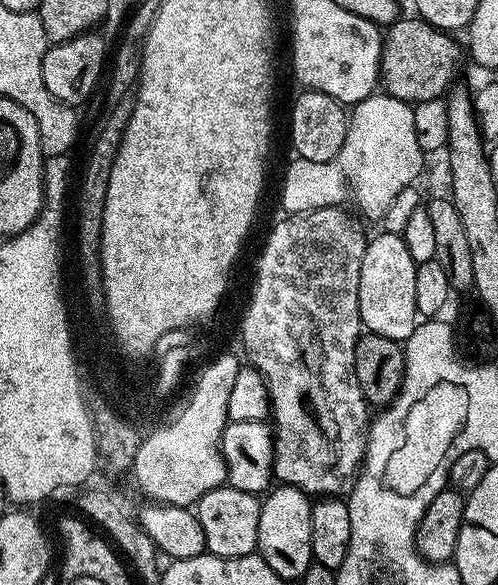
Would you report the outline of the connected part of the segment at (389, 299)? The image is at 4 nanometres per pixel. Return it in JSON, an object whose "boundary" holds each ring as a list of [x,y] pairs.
{"boundary":[[[384,230],[379,234],[368,239],[365,258],[361,258],[359,319],[366,331],[405,342],[417,323],[417,265],[402,235]]]}

